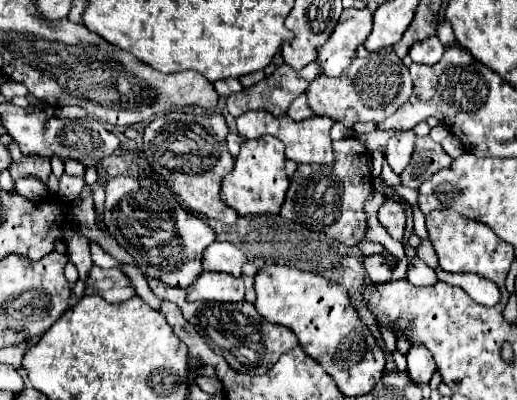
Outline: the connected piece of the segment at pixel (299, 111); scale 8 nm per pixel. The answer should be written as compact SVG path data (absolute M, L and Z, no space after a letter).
M299 96L299 98L289 106L287 116L289 116L291 120L305 120L305 118L309 118L311 112L309 112L309 106L307 106L307 96Z

